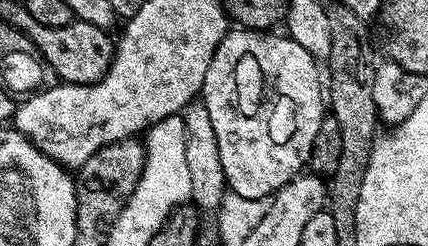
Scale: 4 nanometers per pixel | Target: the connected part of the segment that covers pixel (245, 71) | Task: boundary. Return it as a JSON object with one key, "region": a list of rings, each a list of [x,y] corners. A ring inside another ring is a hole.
{"region":[[[234,28],[224,36],[224,40],[220,40],[216,52],[205,65],[206,71],[201,71],[200,74],[202,80],[200,101],[208,108],[208,117],[212,119],[212,129],[216,132],[216,144],[220,148],[220,164],[224,164],[224,176],[229,193],[245,198],[269,199],[307,169],[312,146],[316,141],[316,134],[320,131],[320,124],[324,115],[324,82],[323,79],[322,82],[318,79],[319,63],[307,50],[300,48],[300,44],[296,44],[288,36],[282,35],[281,38],[278,32]]]}

